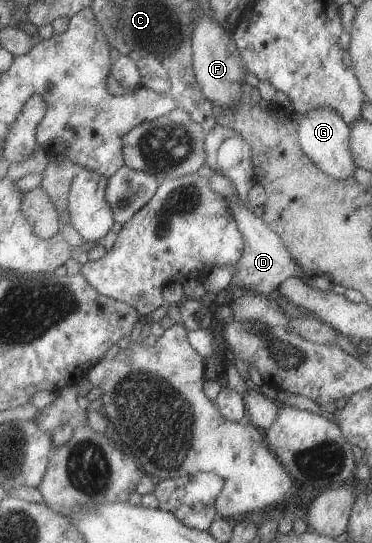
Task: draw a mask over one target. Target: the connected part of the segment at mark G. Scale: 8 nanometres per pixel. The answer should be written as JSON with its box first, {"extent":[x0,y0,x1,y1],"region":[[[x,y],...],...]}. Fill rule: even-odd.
{"extent":[292,107,355,180],"region":[[[328,107],[308,111],[305,115],[292,115],[297,124],[297,143],[302,152],[325,175],[344,180],[353,176],[355,164],[349,149],[349,126],[342,117]]]}

